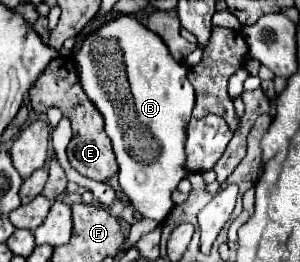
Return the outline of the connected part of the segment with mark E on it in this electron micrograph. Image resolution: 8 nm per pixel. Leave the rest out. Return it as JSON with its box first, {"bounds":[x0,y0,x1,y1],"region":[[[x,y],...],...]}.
{"bounds":[30,55,118,181],"region":[[[60,55],[48,63],[48,67],[44,69],[44,75],[40,75],[34,87],[30,87],[30,103],[32,103],[32,109],[40,113],[46,113],[48,107],[60,107],[62,113],[68,115],[68,119],[72,121],[72,131],[74,131],[66,151],[68,163],[80,175],[88,179],[96,179],[96,181],[108,181],[112,175],[118,173],[118,163],[112,151],[112,143],[108,135],[104,133],[104,119],[100,111],[94,107],[94,103],[86,99],[86,93],[82,91],[78,83],[78,69],[72,55]]]}

